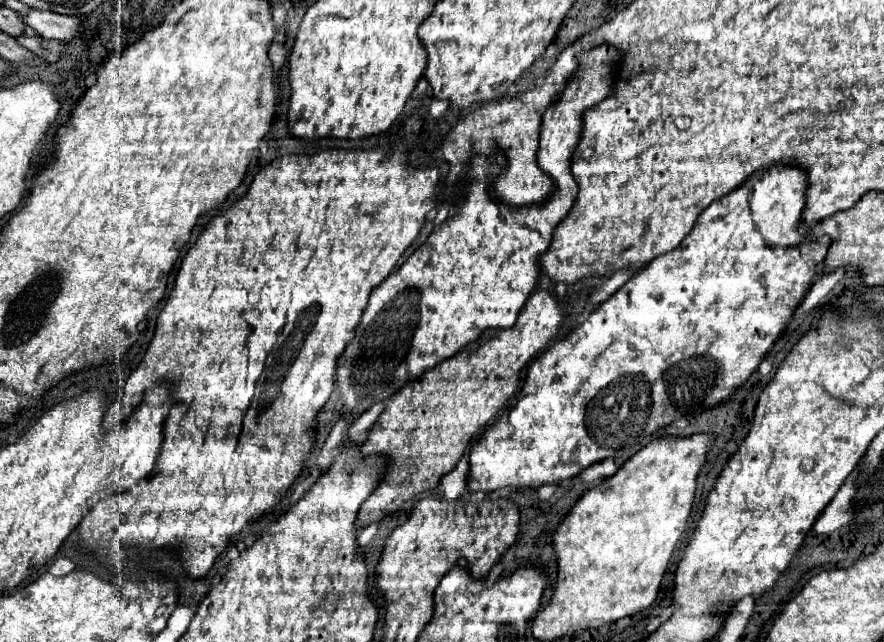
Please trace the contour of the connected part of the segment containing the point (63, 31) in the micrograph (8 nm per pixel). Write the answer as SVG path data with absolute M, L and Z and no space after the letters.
M28 8L26 14L18 12L18 16L24 20L26 26L34 28L38 36L42 38L54 38L54 40L72 40L78 34L80 18L76 16L62 16L48 10L36 10Z

